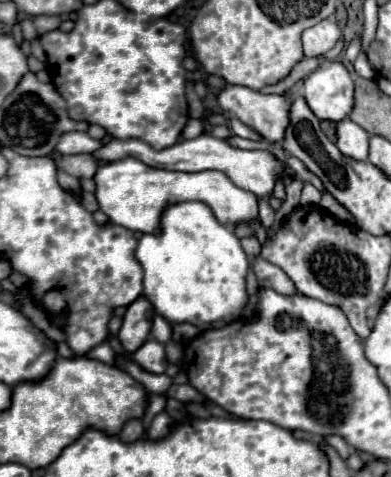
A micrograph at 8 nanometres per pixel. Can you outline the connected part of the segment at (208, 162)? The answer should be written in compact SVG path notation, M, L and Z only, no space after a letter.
M201 134L199 138L193 140L183 140L177 142L171 148L165 150L153 150L149 144L145 144L143 140L117 140L113 138L109 144L101 146L101 150L95 152L95 156L99 160L123 160L123 158L139 158L143 160L147 166L155 166L155 168L165 168L165 170L179 170L179 172L199 172L199 170L221 170L223 174L227 174L231 178L233 184L237 184L243 190L249 190L257 196L269 196L275 188L277 180L283 180L285 184L285 192L287 192L287 214L299 206L299 196L303 190L303 182L297 176L289 176L285 174L285 162L279 160L273 152L267 150L239 150L229 146L225 140L213 138L209 134Z

